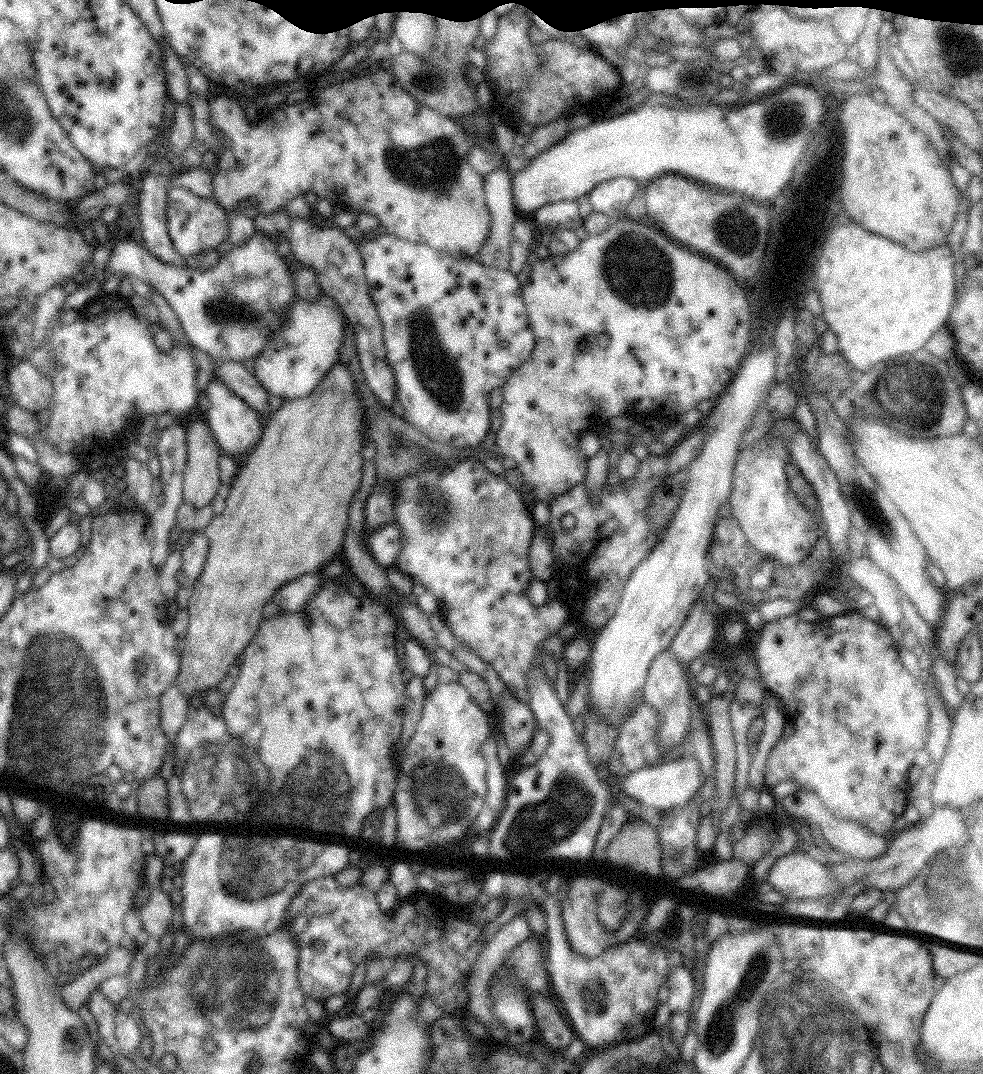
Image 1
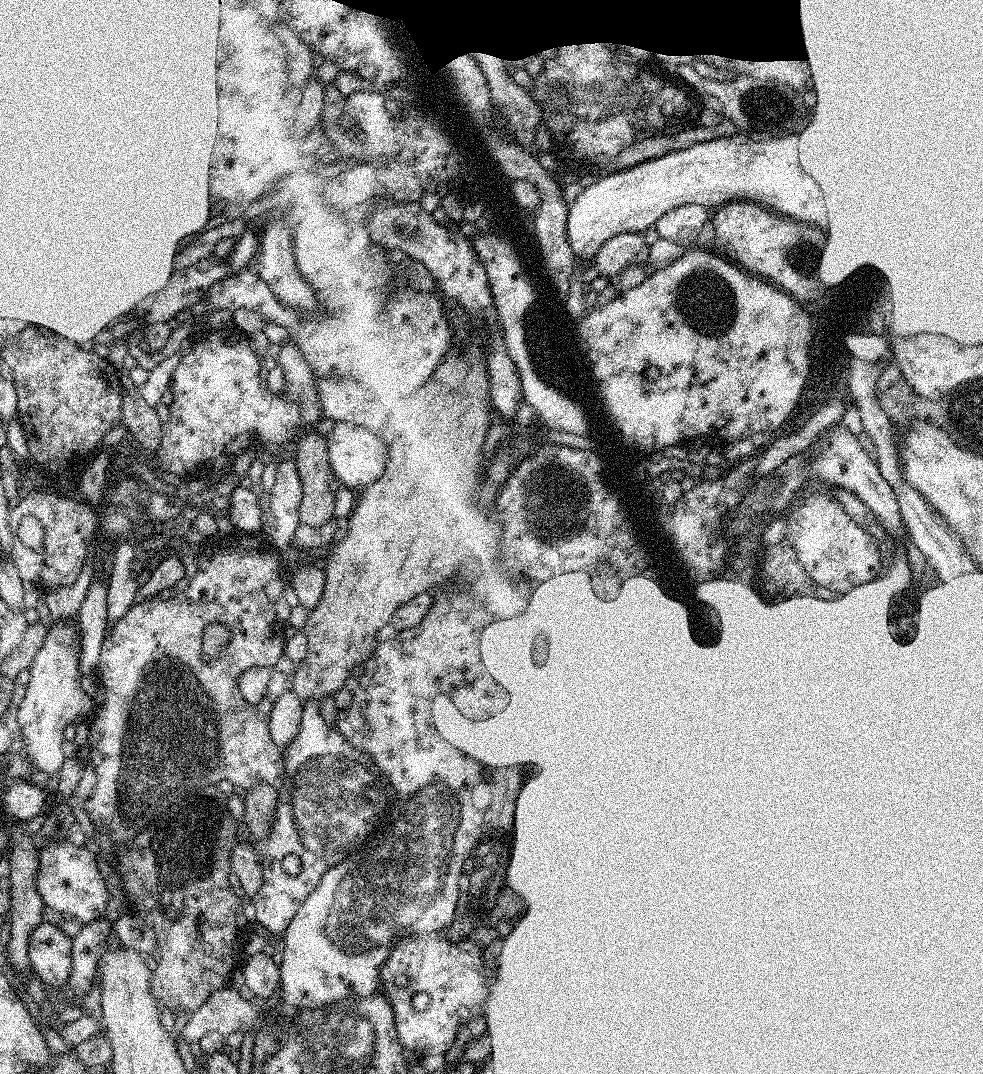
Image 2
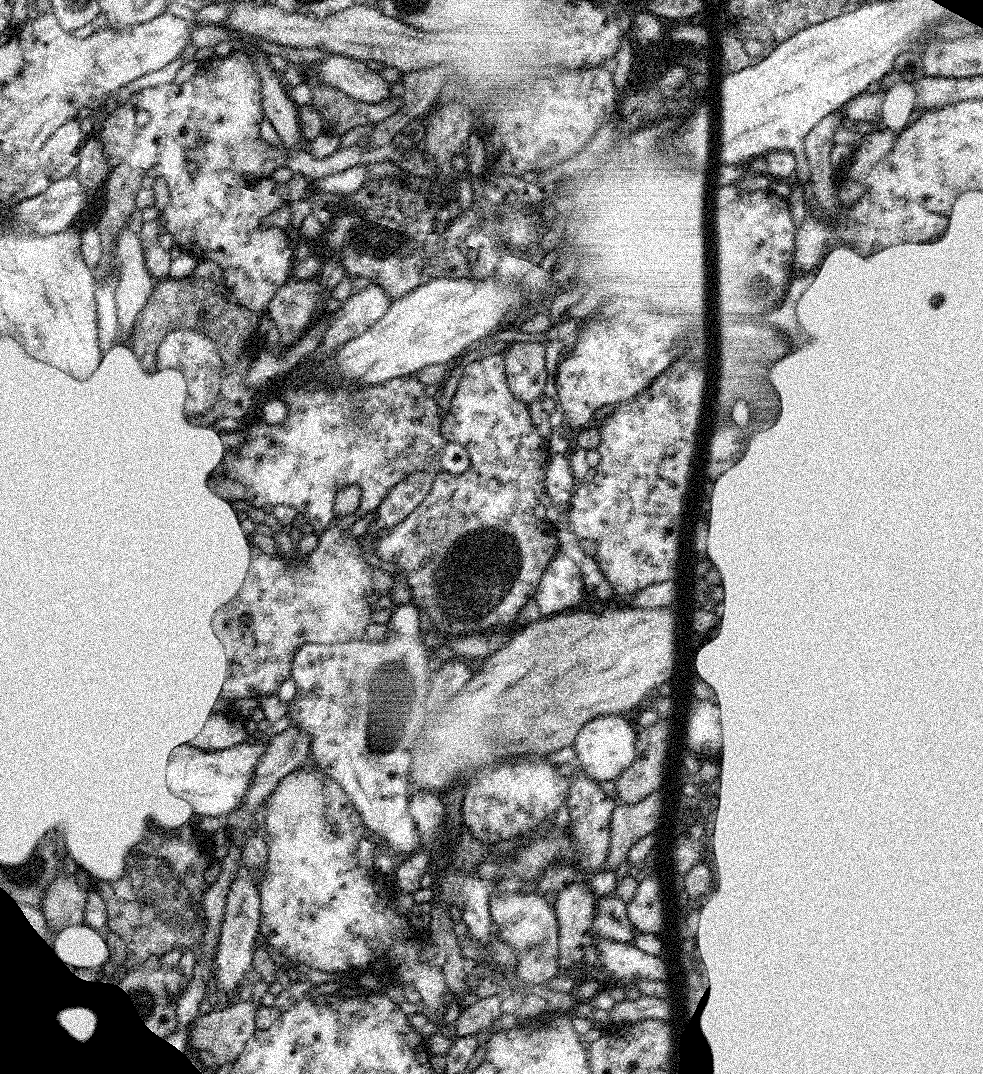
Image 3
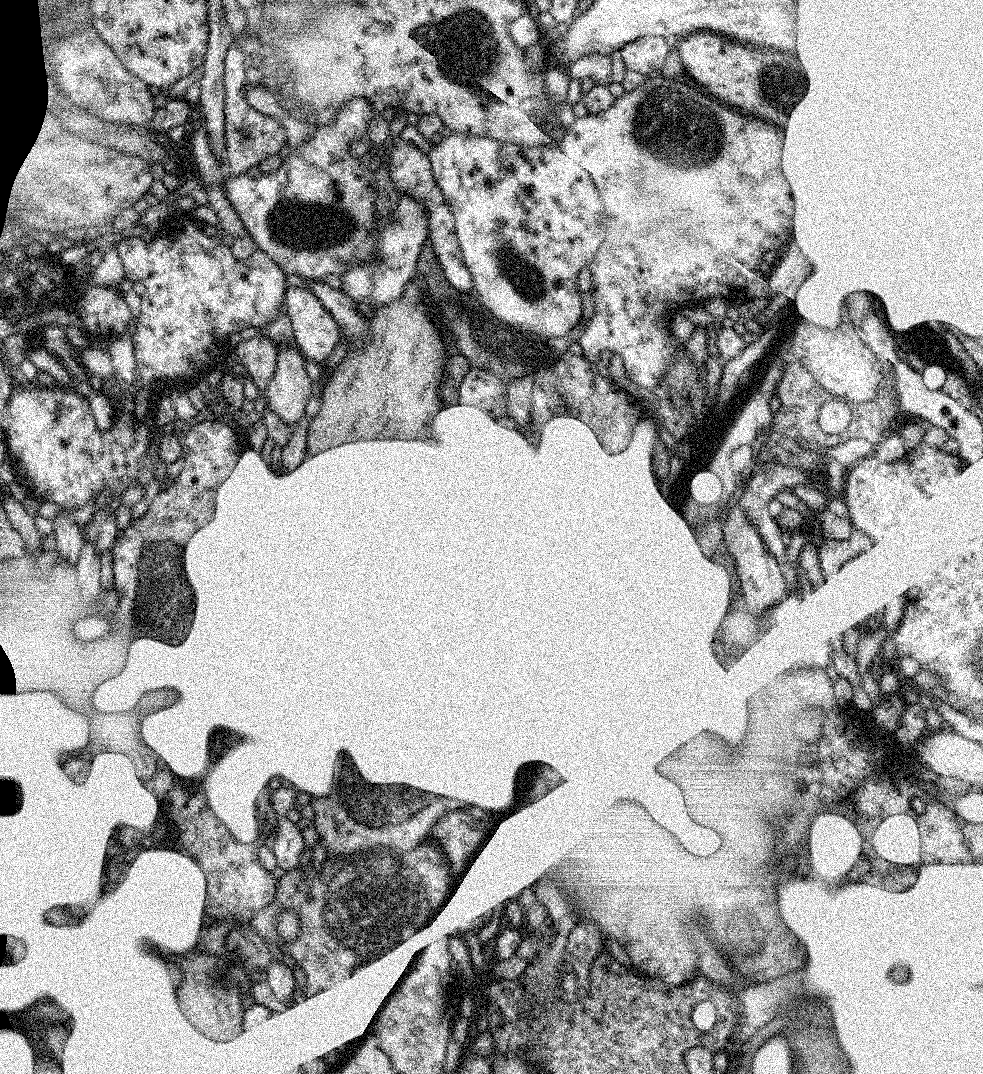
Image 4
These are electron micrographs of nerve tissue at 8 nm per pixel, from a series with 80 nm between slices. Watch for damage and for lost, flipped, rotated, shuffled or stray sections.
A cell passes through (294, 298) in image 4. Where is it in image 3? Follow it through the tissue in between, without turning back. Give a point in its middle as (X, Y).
(604, 746)

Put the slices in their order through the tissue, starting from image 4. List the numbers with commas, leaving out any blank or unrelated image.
4, 1, 2, 3

